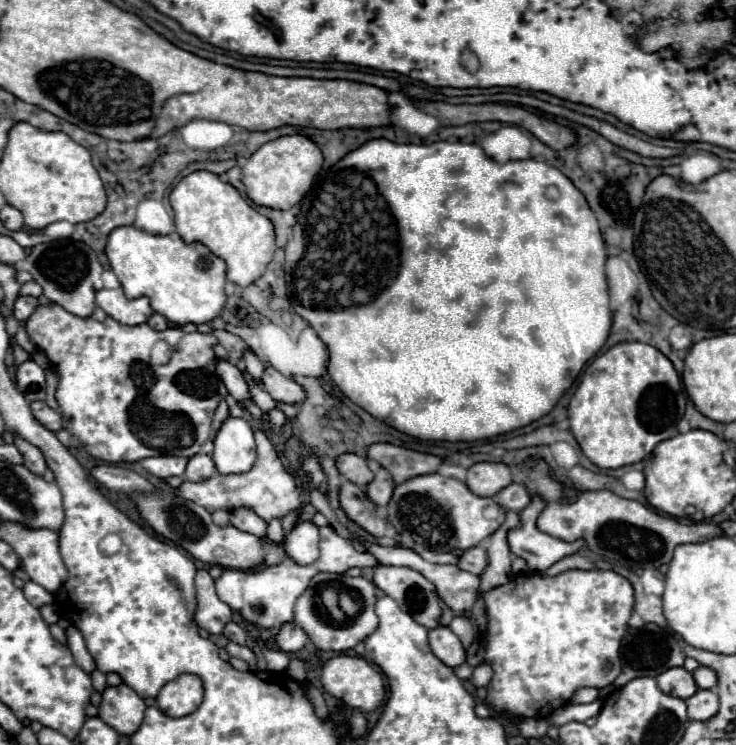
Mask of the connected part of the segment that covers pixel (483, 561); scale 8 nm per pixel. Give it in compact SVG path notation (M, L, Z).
M472 547L468 551L462 553L458 567L462 567L464 571L470 571L474 575L482 575L484 569L488 567L488 555L484 547Z

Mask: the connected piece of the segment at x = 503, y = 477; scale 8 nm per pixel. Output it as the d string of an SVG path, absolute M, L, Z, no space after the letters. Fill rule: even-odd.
M476 463L468 469L468 489L480 497L494 497L512 483L510 467L504 463Z

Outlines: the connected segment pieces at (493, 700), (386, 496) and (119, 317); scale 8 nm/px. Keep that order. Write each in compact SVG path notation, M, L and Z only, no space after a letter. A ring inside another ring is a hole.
M592 569L592 571L566 571L558 577L546 577L542 573L526 573L520 575L512 581L508 581L506 585L500 585L498 589L492 589L490 593L484 593L484 601L486 601L486 615L488 615L488 631L486 631L486 663L494 669L494 677L488 685L488 705L496 711L508 711L514 717L548 717L554 709L558 709L560 705L564 705L566 701L570 701L570 697L574 695L576 689L582 687L608 687L620 673L620 641L628 629L628 617L632 613L634 607L634 589L630 585L630 581L626 581L622 575L614 573L614 571L600 571L600 569ZM606 663L612 663L610 669L606 669Z
M378 469L376 479L372 479L372 481L366 485L366 497L368 497L374 505L378 505L378 507L388 505L392 491L394 491L394 481L392 481L392 477L390 477L390 473L388 473L386 469Z
M100 289L96 293L96 305L116 321L124 325L140 325L146 323L148 317L154 313L150 307L148 297L138 297L138 299L128 299L122 291L118 289Z

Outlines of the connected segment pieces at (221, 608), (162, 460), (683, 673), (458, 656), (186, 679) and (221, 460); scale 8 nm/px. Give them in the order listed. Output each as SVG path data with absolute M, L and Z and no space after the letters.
M206 569L196 573L196 599L198 627L206 629L208 633L222 633L224 625L232 621L232 609L218 599L214 591L214 579L208 575Z
M160 455L160 457L148 457L148 459L142 459L140 465L154 477L182 477L184 475L184 469L186 469L186 463L188 459L186 457L174 457L174 455Z
M672 667L664 673L660 673L656 677L656 683L662 693L680 697L680 699L688 699L690 695L694 695L698 691L698 687L692 679L692 673L688 673L684 667Z
M442 627L442 629L430 629L428 631L428 637L430 637L430 649L432 653L448 667L458 667L466 661L466 651L460 643L460 639L448 629L448 627Z
M180 675L160 689L156 705L168 717L184 717L198 709L202 697L204 697L202 681L196 675Z
M228 417L214 437L212 451L218 473L246 473L256 459L252 427L242 417Z

